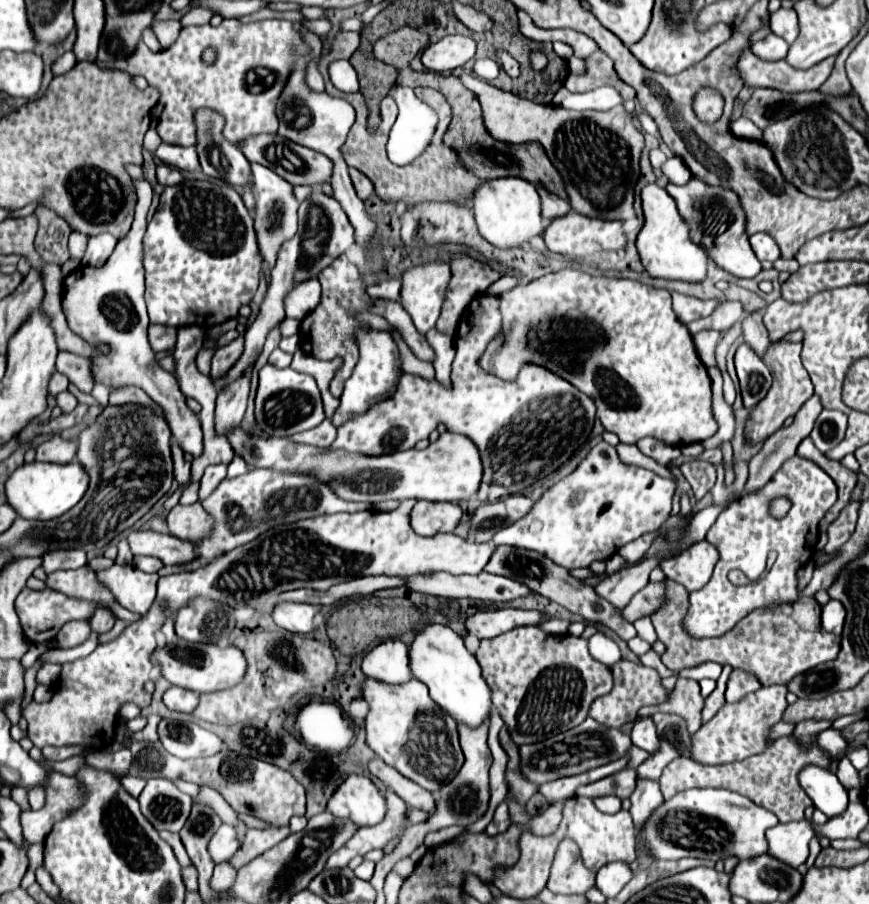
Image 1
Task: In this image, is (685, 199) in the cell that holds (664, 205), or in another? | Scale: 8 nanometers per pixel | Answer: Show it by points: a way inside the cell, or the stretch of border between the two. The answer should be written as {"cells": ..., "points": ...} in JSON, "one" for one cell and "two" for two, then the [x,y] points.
{"cells":"two","points":[[665,188],[668,194],[676,201],[680,216],[689,226],[690,240],[706,251],[709,260]]}

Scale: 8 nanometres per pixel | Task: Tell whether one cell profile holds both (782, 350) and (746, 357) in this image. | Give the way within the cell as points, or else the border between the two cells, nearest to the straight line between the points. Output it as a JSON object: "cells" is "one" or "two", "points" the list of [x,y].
{"cells":"two","points":[[751,410],[753,407],[756,407],[758,402],[762,401],[762,398],[766,396],[771,388],[771,372],[766,364],[764,364],[762,357]]}

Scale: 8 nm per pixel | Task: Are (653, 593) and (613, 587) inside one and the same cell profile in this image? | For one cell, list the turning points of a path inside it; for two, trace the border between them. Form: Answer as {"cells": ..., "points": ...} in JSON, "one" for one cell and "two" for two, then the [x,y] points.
{"cells":"two","points":[[622,612],[624,611],[624,608],[626,608],[626,606],[630,603],[630,600],[640,590],[642,590],[644,586],[648,585],[649,581]]}

